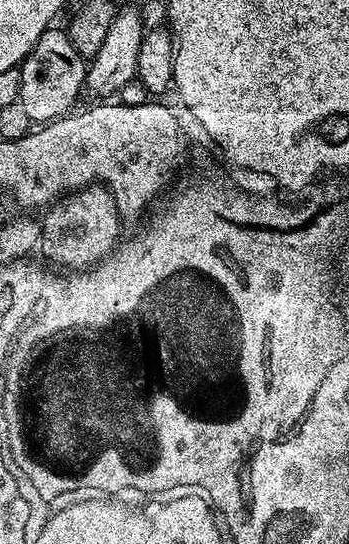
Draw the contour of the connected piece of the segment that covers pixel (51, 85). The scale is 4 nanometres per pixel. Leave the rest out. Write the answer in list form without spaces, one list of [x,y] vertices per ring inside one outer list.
[[[51,27],[43,34],[19,68],[19,101],[34,123],[48,123],[66,116],[76,106],[73,104],[77,96],[85,89],[86,58],[71,47],[68,32],[61,30],[60,33],[57,27]]]

